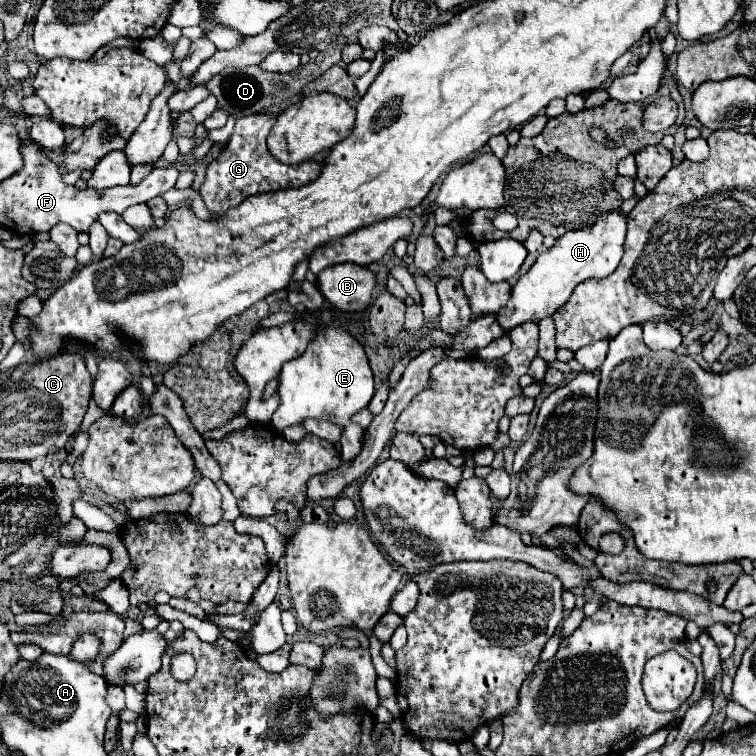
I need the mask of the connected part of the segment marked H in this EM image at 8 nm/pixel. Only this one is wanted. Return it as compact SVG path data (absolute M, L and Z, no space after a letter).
M620 210L604 212L592 226L566 232L556 240L552 248L542 252L538 260L532 264L532 268L520 276L516 286L510 292L510 300L500 312L496 312L498 324L512 332L516 326L534 322L538 324L542 318L554 316L556 310L560 310L568 298L572 296L574 288L584 280L602 280L608 276L622 258L622 244L626 236L626 222L628 214Z

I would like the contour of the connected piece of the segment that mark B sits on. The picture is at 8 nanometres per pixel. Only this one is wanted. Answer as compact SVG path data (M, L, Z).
M338 264L318 274L316 288L338 310L364 310L372 300L374 272L358 264Z

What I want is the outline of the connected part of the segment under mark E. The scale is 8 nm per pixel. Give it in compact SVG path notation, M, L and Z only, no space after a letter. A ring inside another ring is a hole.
M320 328L306 352L282 366L278 396L280 404L274 412L274 428L278 432L304 424L308 418L332 420L342 428L340 446L346 452L346 460L352 460L360 452L364 430L350 418L372 400L374 378L362 346L348 332L340 328Z

